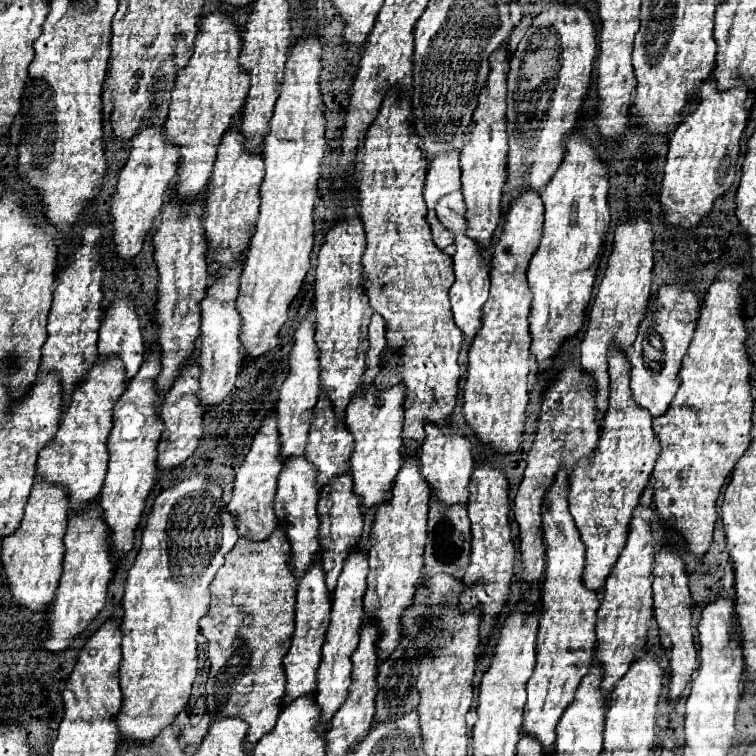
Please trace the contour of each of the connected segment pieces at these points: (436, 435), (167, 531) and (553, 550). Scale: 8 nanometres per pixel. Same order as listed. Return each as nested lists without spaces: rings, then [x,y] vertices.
[[[426,421],[424,431],[426,431],[426,439],[420,447],[420,463],[422,463],[424,479],[446,505],[464,503],[468,499],[468,481],[474,469],[470,441],[462,433],[458,433],[454,425],[436,425]]]
[[[204,473],[164,489],[146,519],[142,531],[142,545],[128,571],[124,589],[124,619],[122,619],[122,663],[120,663],[120,687],[124,693],[124,705],[118,713],[120,739],[148,741],[154,739],[174,717],[186,707],[190,699],[190,687],[198,671],[196,635],[198,621],[208,613],[208,587],[214,573],[224,563],[224,555],[236,545],[236,517],[228,513],[222,503],[222,487]]]
[[[560,469],[552,487],[548,489],[542,503],[542,531],[546,545],[546,573],[542,583],[542,609],[540,609],[540,629],[536,639],[536,667],[528,679],[526,691],[528,701],[524,707],[522,729],[540,739],[544,753],[554,751],[556,723],[560,721],[564,709],[574,699],[580,679],[588,673],[588,667],[596,651],[596,611],[600,601],[596,593],[584,587],[584,555],[586,547],[576,531],[574,519],[568,511],[568,471]]]

